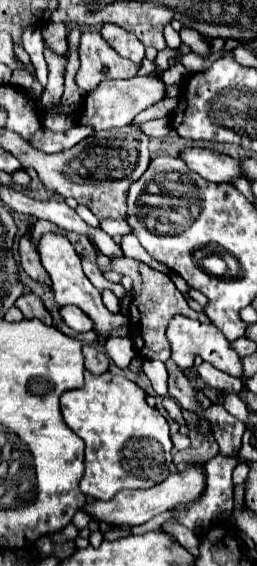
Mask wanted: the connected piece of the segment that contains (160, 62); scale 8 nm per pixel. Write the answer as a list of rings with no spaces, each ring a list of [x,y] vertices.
[[[165,48],[165,50],[161,50],[159,54],[157,54],[157,58],[153,60],[153,64],[155,64],[155,70],[153,70],[153,74],[163,74],[167,68],[169,68],[169,58],[179,58],[179,50],[169,50],[169,48]]]

